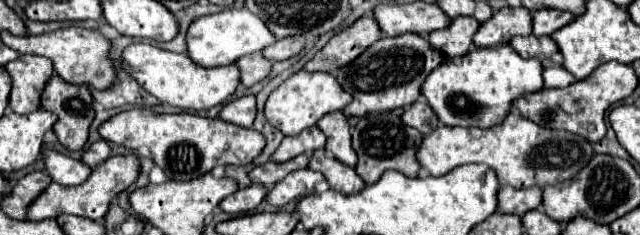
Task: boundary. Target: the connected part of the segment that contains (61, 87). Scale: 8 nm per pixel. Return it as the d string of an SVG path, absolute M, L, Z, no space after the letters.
M51 76L41 96L41 106L57 114L55 134L69 150L81 150L89 138L89 126L95 118L91 90L69 84L61 76Z

